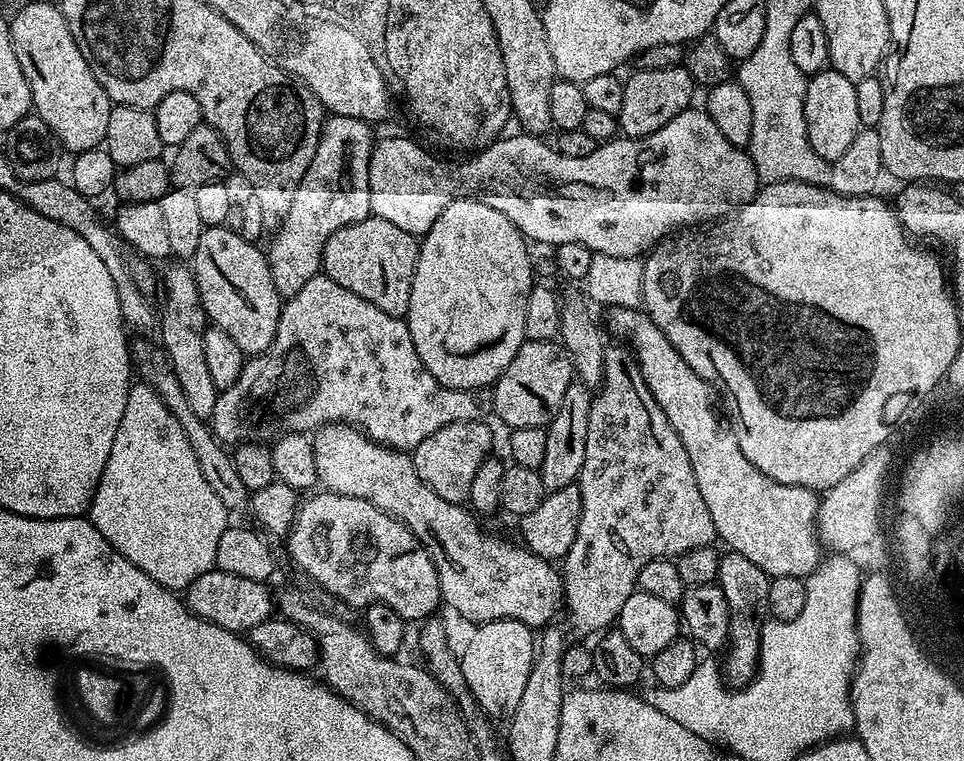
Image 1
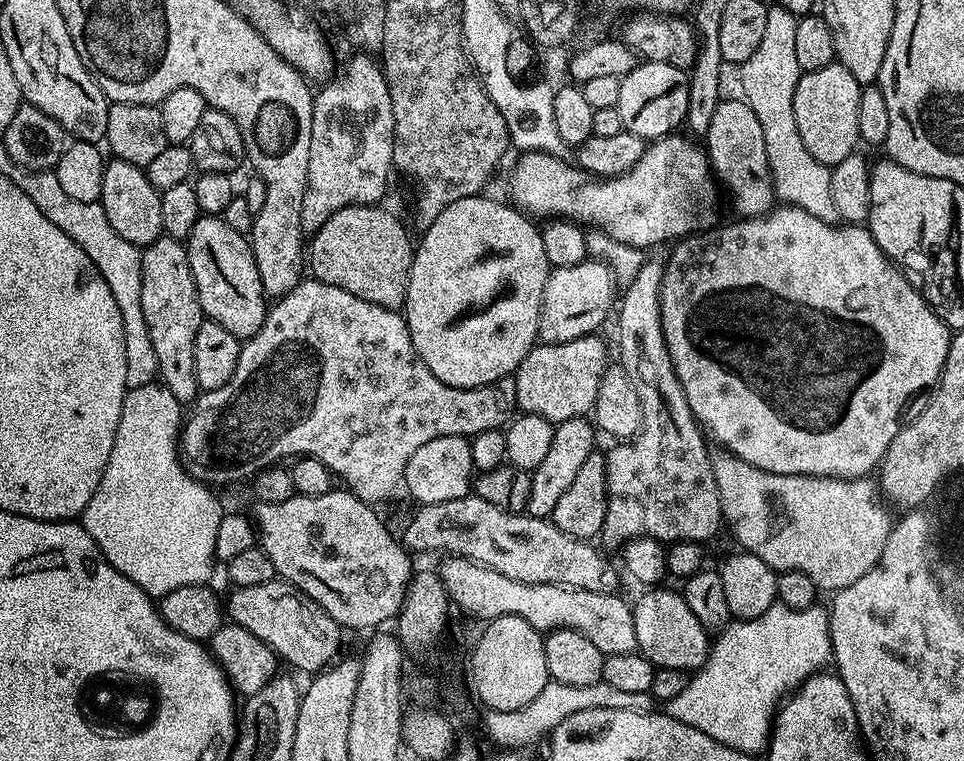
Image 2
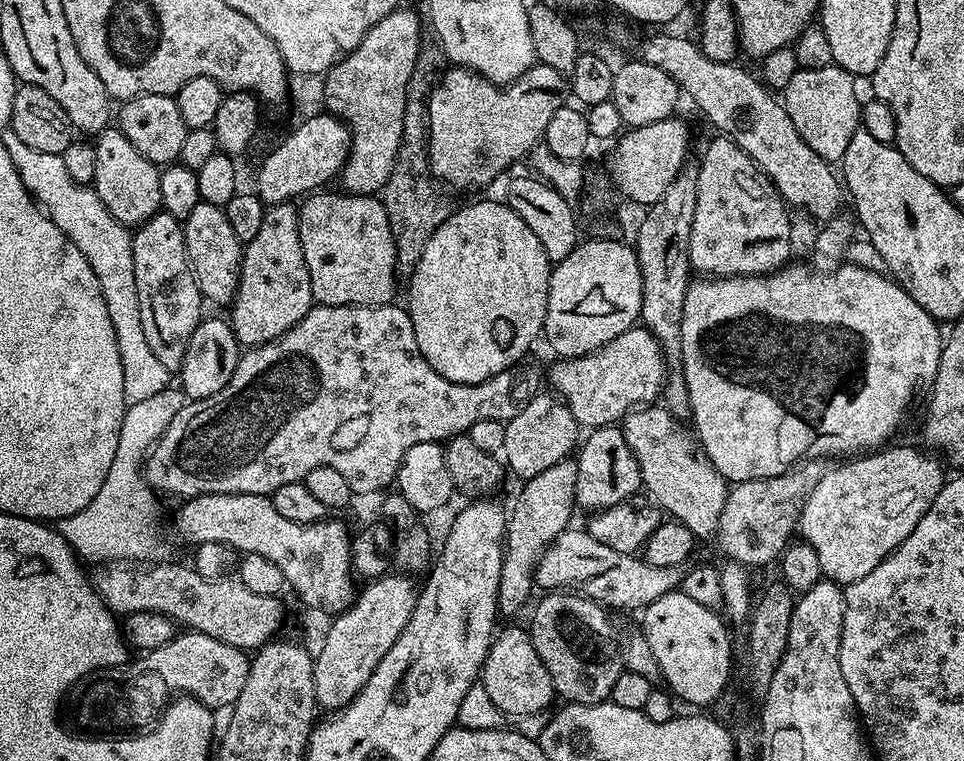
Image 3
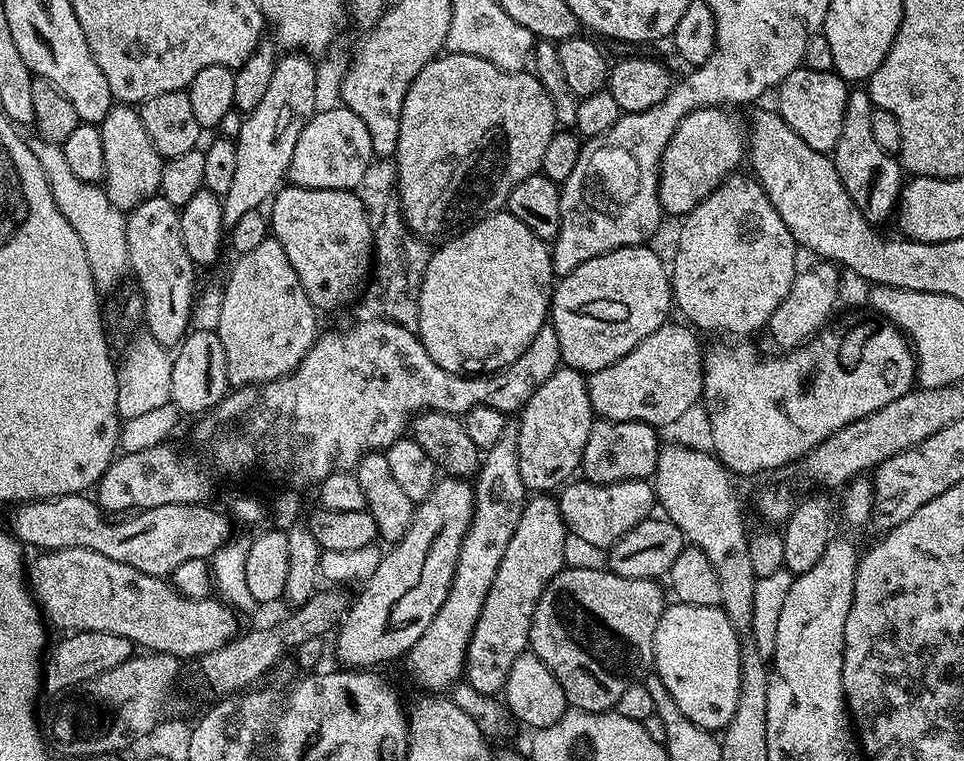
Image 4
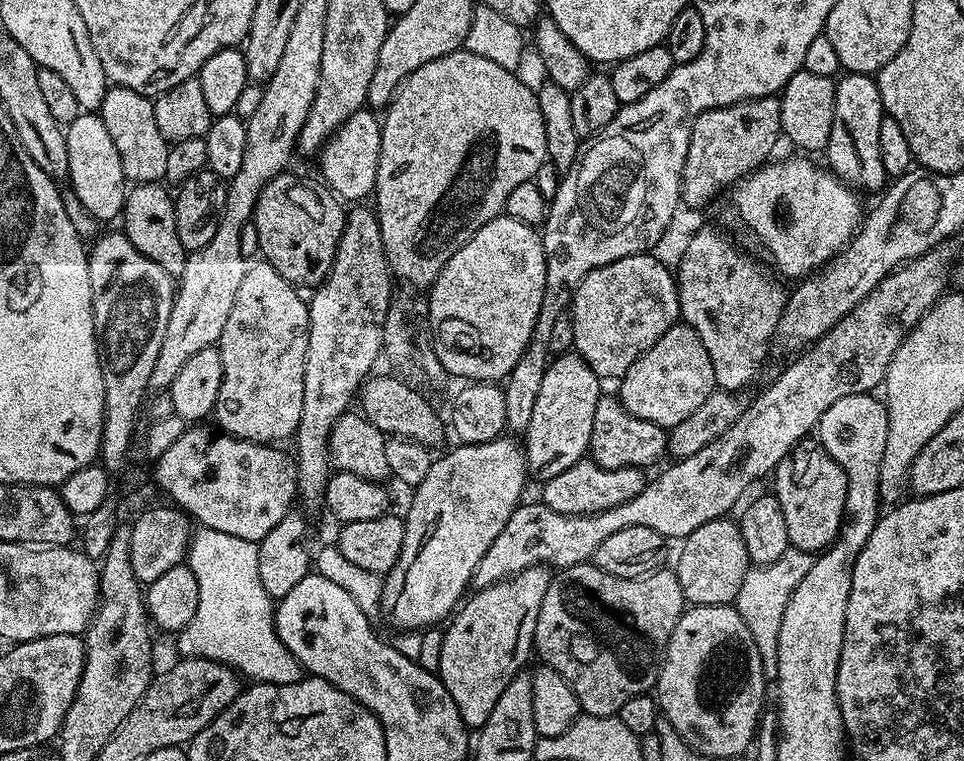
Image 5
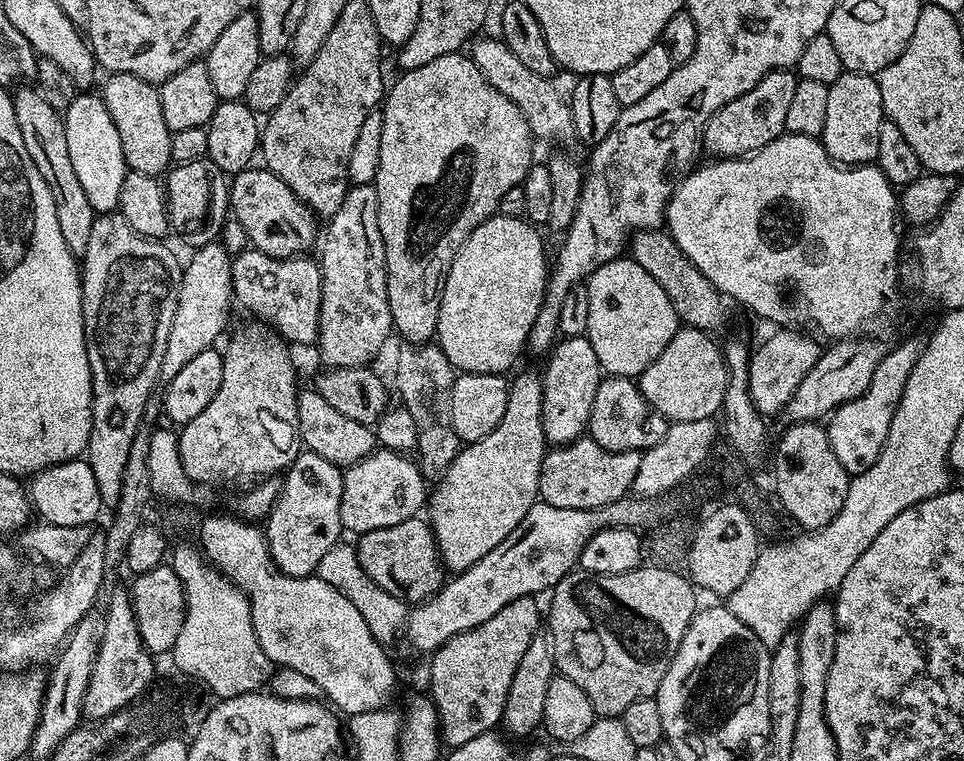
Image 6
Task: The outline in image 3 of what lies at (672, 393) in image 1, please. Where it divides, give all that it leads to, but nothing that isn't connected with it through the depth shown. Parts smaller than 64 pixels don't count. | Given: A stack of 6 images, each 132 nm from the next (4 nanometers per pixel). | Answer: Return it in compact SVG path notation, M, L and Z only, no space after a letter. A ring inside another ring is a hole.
M892 446L881 447L859 458L845 459L837 463L840 464L837 468L829 467L818 486L814 486L814 490L805 498L800 512L799 539L814 546L814 554L818 554L818 566L822 566L824 576L841 586L858 582L858 578L866 578L874 566L878 566L898 545L906 542L906 538L910 538L910 530L918 526L922 514L930 510L934 498L938 498L946 482L945 465L935 455L927 451L919 452L916 448L888 447Z

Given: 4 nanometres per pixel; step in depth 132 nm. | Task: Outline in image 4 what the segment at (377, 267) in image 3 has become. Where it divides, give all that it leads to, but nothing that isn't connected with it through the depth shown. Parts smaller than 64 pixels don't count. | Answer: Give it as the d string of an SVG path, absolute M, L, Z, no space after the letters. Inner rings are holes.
M289 183L287 186L281 187L272 197L270 207L272 207L272 214L270 212L271 239L282 242L282 250L286 250L286 258L290 258L290 266L294 266L294 274L298 274L298 282L302 286L302 290L306 290L306 298L310 298L310 302L321 313L332 312L339 304L346 303L355 294L356 283L370 276L374 268L374 225L357 193L346 189L306 189Z

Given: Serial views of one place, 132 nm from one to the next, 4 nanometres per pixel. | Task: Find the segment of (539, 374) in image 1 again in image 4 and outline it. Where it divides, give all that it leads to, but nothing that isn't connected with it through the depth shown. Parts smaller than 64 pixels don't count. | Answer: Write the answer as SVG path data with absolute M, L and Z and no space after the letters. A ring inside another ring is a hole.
M672 323L658 326L630 354L587 377L590 406L597 417L665 426L701 399L704 391L702 344L700 348L697 333L687 323Z

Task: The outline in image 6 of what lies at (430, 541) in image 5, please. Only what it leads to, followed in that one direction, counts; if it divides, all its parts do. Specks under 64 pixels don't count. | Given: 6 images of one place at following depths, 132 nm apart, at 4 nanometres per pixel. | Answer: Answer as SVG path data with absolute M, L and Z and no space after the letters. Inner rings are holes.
M524 372L517 380L511 381L508 390L508 405L506 414L502 414L502 422L486 438L473 444L464 444L460 453L450 462L448 469L435 481L436 489L431 489L426 500L427 523L432 530L432 537L436 540L439 559L443 567L449 568L449 573L465 572L474 562L478 562L498 542L526 518L526 514L537 503L540 490L540 467L544 464L546 455L546 441L542 430L542 394L544 381L539 375Z

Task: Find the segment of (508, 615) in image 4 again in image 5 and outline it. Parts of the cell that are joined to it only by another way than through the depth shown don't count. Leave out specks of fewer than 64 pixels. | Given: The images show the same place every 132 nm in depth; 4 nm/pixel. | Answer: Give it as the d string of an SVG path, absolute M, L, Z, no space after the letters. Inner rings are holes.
M535 564L489 588L473 591L447 621L438 675L469 729L479 730L490 718L498 694L525 667L528 655L533 655L538 610L542 610L542 598L546 598L552 578L553 573L545 565Z

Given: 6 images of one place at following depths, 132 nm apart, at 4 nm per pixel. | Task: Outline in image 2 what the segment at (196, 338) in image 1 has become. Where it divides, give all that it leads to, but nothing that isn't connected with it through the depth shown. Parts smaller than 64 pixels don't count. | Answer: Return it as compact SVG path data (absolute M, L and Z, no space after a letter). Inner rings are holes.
M162 235L142 249L142 314L150 329L154 354L158 354L159 379L182 406L191 405L201 393L194 372L194 337L206 317L198 302L185 241Z

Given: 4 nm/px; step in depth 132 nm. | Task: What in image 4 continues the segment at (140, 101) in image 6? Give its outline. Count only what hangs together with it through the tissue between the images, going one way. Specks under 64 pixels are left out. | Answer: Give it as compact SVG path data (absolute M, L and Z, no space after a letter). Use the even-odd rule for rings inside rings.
M113 103L98 127L102 134L102 160L106 162L102 187L106 198L127 214L159 193L165 159L154 150L154 142L150 142L150 134L146 134L146 126L142 126L139 111L133 105Z

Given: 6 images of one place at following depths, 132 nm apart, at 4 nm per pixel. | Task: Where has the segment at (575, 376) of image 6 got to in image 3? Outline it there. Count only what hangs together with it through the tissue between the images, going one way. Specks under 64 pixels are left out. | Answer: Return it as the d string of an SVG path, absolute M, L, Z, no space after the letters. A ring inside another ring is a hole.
M537 394L514 414L514 418L506 421L506 442L502 453L503 463L507 471L520 476L521 481L534 478L542 474L542 470L550 470L558 462L569 459L573 455L578 444L578 437L582 429L576 423L574 414L564 404L564 401L555 394ZM576 435L577 440L576 440ZM573 447L573 448L572 448Z

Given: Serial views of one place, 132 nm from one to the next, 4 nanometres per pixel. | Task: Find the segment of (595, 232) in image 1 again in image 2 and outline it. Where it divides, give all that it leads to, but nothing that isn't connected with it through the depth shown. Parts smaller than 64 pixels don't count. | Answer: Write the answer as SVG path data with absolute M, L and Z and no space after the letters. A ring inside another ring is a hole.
M680 135L662 136L651 141L645 147L642 158L638 158L638 162L630 166L630 170L626 170L621 176L607 178L591 176L573 163L546 156L542 152L525 152L519 157L521 160L517 162L516 169L508 180L508 188L512 191L511 203L532 218L544 215L548 216L544 218L570 220L581 226L599 226L618 238L618 242L626 242L626 246L645 250L651 250L655 244L664 244L667 240L676 242L689 234L711 229L717 223L718 184L708 162L708 153L701 145L699 148L694 141L687 140L692 138Z

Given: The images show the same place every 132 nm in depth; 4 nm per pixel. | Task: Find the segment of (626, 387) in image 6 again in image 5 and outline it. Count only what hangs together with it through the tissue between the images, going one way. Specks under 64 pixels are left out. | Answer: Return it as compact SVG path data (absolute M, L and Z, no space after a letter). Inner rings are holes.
M601 395L598 406L594 410L594 430L590 430L588 452L590 458L598 466L606 470L622 470L638 468L648 470L655 460L660 460L669 451L669 433L654 422L646 422L646 418L634 418L626 406L622 406L619 395Z

